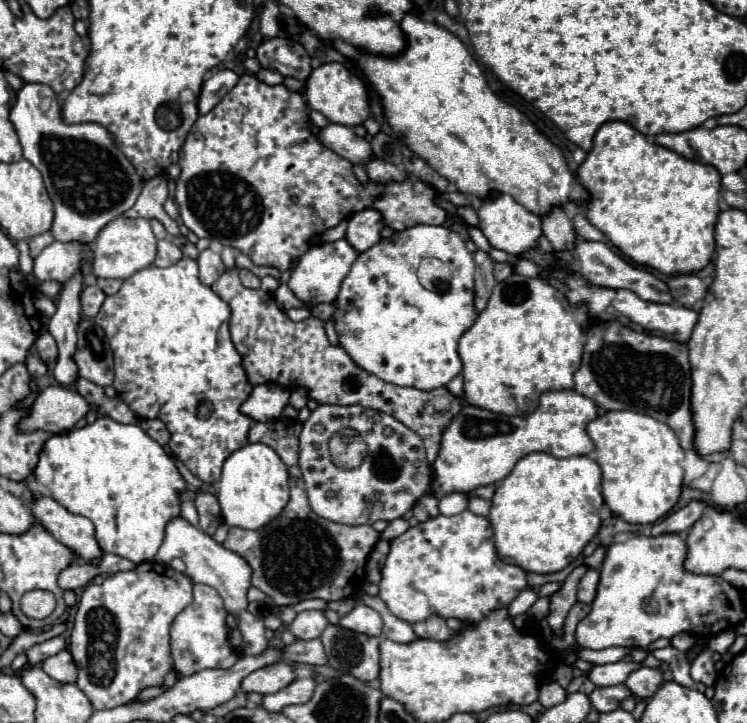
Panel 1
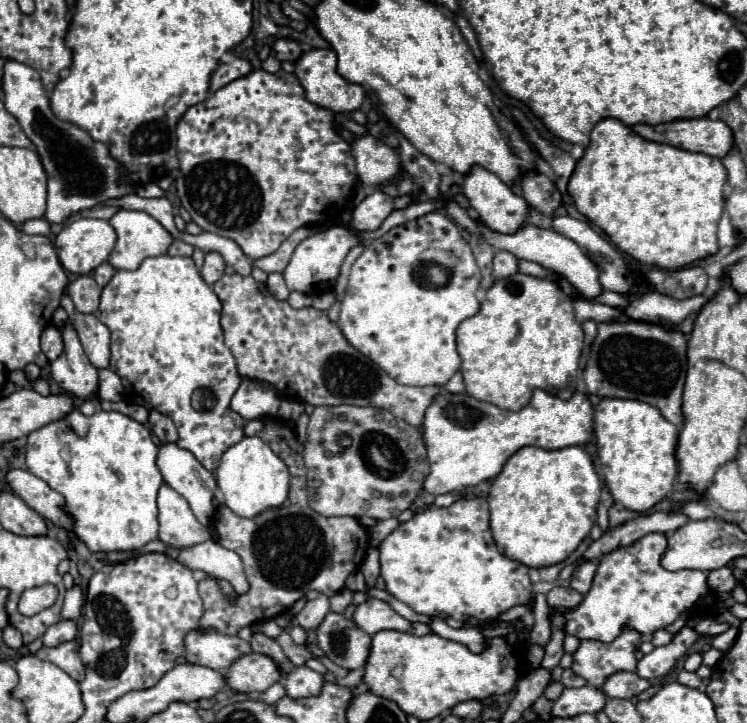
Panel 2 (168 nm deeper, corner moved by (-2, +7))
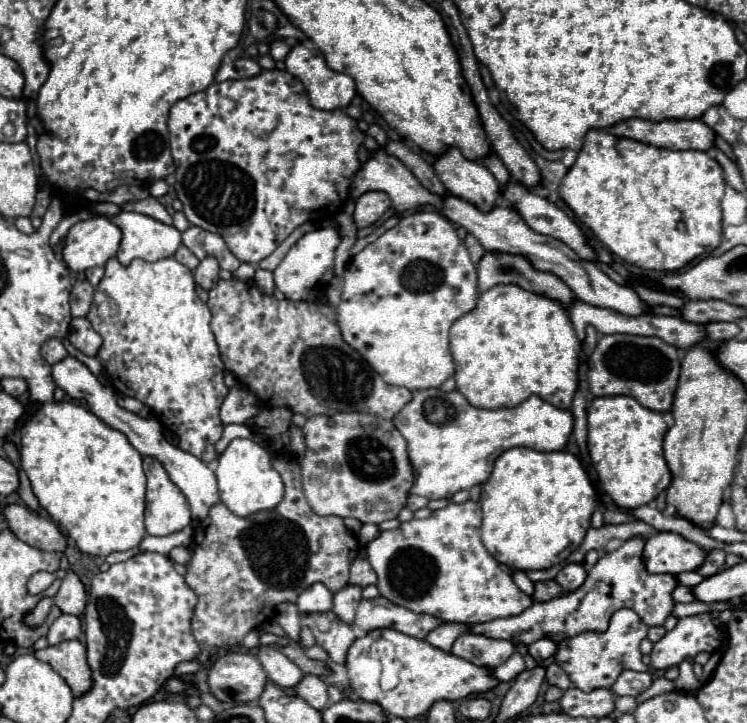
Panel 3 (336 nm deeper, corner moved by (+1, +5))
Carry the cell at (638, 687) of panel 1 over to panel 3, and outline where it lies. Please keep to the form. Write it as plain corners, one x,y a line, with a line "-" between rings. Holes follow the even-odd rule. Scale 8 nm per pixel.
709,613
683,617
677,627
653,645
651,667
669,669
701,651
713,653
719,647
719,629

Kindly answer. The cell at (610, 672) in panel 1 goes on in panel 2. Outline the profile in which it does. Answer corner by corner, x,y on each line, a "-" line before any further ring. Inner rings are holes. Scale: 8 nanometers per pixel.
620,635
612,643
582,639
572,671
592,687
602,687
610,675
628,671
628,635

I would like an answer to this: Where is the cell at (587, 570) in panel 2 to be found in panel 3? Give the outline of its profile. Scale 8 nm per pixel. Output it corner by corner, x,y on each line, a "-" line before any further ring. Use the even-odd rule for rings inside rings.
569,563
559,571
555,581
565,591
577,591
585,583
585,577
587,577
587,569
585,569
583,563

